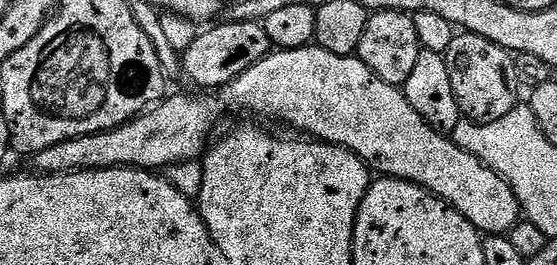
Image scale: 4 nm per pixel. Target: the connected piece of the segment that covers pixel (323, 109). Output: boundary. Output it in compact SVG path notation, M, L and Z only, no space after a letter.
M314 43L303 49L271 51L232 83L207 93L207 97L170 95L120 127L52 143L52 147L33 154L33 172L60 175L81 169L166 171L162 169L169 165L197 162L208 148L210 132L225 113L247 113L250 119L271 117L283 121L307 138L352 151L375 174L399 177L424 187L460 211L483 235L509 234L522 217L516 195L503 177L480 163L476 155L468 155L447 134L437 133L424 123L408 103L405 92L384 83L357 55L332 55L332 51L324 51Z

